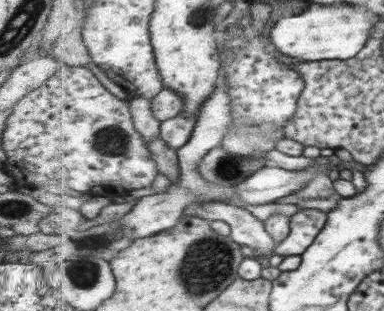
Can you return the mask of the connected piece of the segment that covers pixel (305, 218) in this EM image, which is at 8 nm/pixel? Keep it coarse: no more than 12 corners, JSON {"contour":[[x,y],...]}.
{"contour":[[328,213],[292,215],[280,256],[301,256],[325,227]]}

